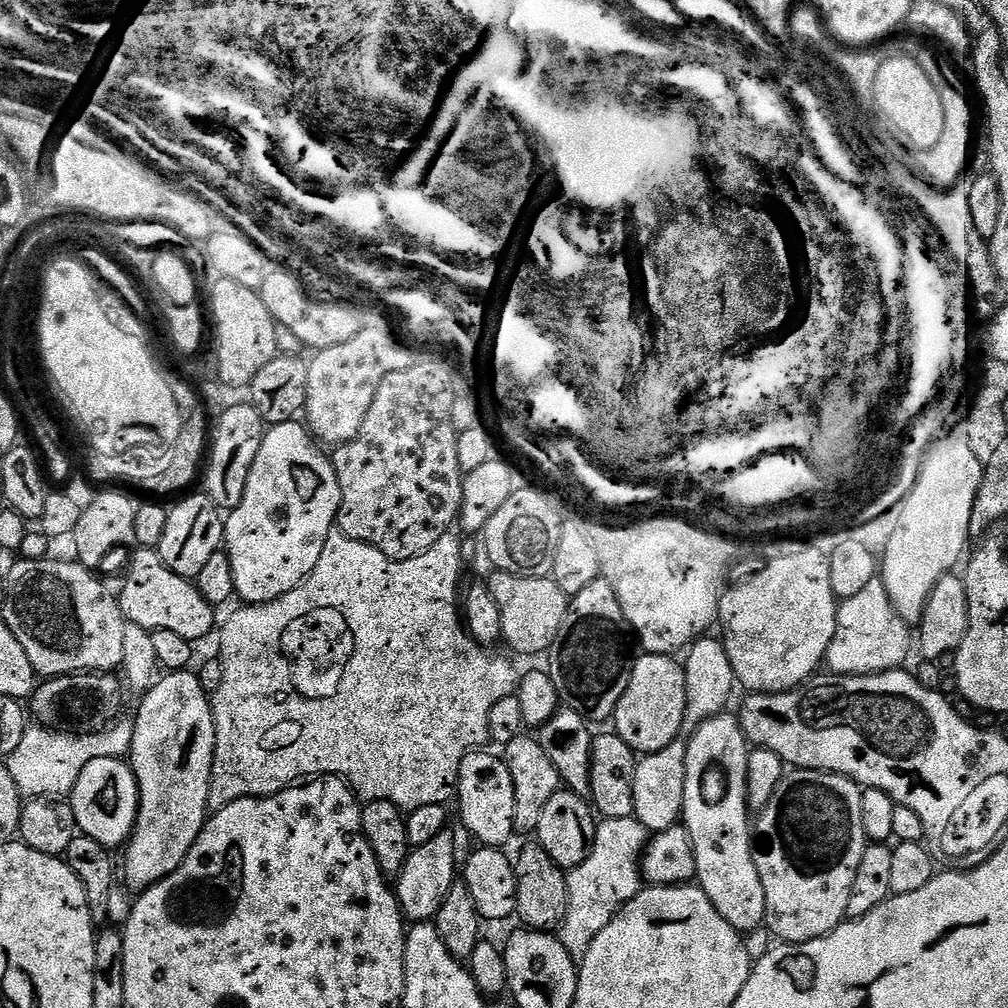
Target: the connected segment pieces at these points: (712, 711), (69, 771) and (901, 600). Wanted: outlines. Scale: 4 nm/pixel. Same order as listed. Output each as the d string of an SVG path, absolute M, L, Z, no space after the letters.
M703 636L693 641L687 649L687 658L682 662L686 678L686 712L678 736L662 750L643 755L636 764L633 815L652 834L668 829L679 821L684 807L685 756L688 740L702 722L721 715L727 709L725 706L730 700L733 688L736 688L737 679L733 674L733 666L730 664L723 641L719 637L710 637Z
M117 719L95 734L77 734L72 730L30 726L26 734L22 734L22 743L14 749L14 754L6 757L10 778L14 778L14 786L18 786L21 797L71 797L78 782L78 774L86 770L86 762L94 758L127 757L132 751L133 721L124 719Z
M941 435L923 453L912 488L894 509L896 525L886 536L882 563L878 568L894 610L909 626L919 625L937 581L949 575L956 563L961 563L969 547L972 511L984 477L984 465L975 458L967 435L948 435Z

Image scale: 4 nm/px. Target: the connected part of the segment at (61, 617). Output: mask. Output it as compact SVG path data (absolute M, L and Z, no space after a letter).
M72 558L52 559L17 559L17 564L8 572L8 585L4 588L2 621L18 638L30 664L41 677L75 676L86 671L111 673L119 669L124 662L122 630L126 623L119 599L108 593L107 586L96 577L93 569L85 568Z

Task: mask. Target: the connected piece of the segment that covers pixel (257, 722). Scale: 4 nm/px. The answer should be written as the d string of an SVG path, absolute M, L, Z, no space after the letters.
M333 530L326 538L326 546L322 546L318 566L310 570L308 577L298 587L265 604L240 606L225 622L224 629L222 624L218 653L222 666L222 686L218 686L218 690L210 696L216 727L216 749L208 795L209 813L222 810L230 806L230 802L238 802L247 796L274 796L305 778L318 776L339 776L361 801L394 802L394 806L398 806L405 814L418 810L418 806L447 805L448 799L456 796L462 758L466 758L468 752L483 749L489 743L490 706L494 706L494 702L501 698L513 695L518 683L515 666L506 657L499 656L496 650L489 651L485 645L473 639L462 623L462 608L458 603L458 589L462 583L460 541L459 535L449 534L438 538L438 542L434 542L426 554L418 554L418 558L391 560L382 554L382 550L366 542L358 542L345 532Z

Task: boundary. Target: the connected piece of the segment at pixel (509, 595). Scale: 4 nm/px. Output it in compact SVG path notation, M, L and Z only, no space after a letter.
M493 571L487 577L490 594L494 594L494 602L498 602L498 614L502 616L502 640L516 652L547 653L558 634L558 626L562 626L562 618L568 613L569 596L556 585L555 580L546 576L519 576L509 572Z

